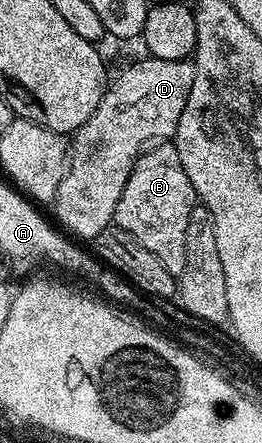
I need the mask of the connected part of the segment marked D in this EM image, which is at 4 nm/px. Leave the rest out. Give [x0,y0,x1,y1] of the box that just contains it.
[52,56,194,240]

